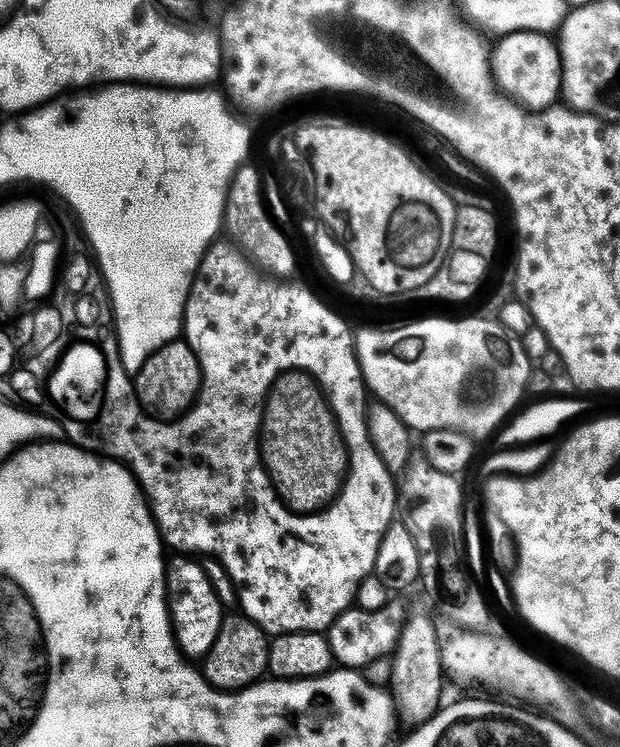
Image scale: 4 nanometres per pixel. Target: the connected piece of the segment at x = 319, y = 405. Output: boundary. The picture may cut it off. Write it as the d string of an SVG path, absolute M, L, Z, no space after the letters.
M285 372L272 383L262 413L260 455L277 496L291 512L323 512L339 496L348 474L348 447L344 444L344 435L340 433L340 424L332 413L332 406L324 395L324 389L308 373Z

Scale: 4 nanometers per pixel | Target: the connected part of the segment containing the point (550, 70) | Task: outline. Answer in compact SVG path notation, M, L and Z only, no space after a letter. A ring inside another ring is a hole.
M516 32L512 36L505 36L499 41L500 44L494 48L491 57L493 77L504 76L508 68L512 68L512 76L504 76L504 89L509 97L516 98L517 95L524 96L523 107L528 110L543 110L553 107L554 102L559 101L562 96L562 65L560 63L560 50L555 43L552 44L547 35L539 32ZM516 64L520 64L520 72L516 72ZM524 72L528 76L547 76L544 84L540 80L524 80Z

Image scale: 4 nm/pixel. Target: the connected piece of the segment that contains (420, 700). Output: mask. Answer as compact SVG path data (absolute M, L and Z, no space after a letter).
M412 616L403 625L400 642L394 653L393 678L390 690L398 705L399 713L412 723L412 726L427 724L442 707L446 673L440 645L441 633L436 633L436 624L428 616Z

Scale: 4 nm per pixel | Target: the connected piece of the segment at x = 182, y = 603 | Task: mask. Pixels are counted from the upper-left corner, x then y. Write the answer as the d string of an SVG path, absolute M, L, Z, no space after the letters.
M180 558L184 560L176 560L167 565L166 579L168 581L168 614L172 617L172 630L176 637L177 644L180 645L180 651L185 657L203 658L214 646L214 642L220 633L220 627L224 624L226 615L225 605L221 604L218 594L214 590L214 586L210 582L210 578L206 578L203 563L197 562L192 558Z

